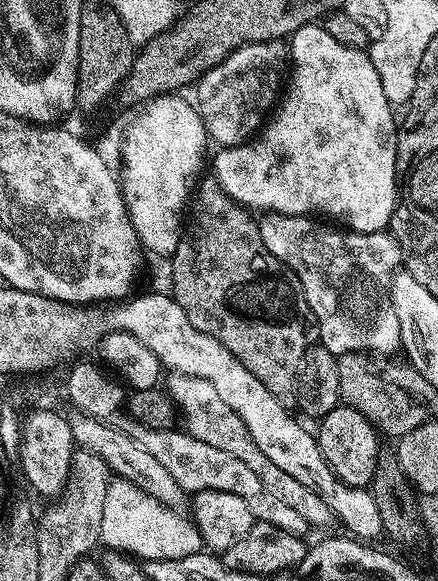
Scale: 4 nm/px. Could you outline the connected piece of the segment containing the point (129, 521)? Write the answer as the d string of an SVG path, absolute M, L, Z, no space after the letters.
M114 477L103 505L100 541L109 545L110 551L128 552L138 560L154 564L202 553L201 534L186 515L185 518L174 507L155 500L155 496L143 492L143 488L131 484L126 478Z

